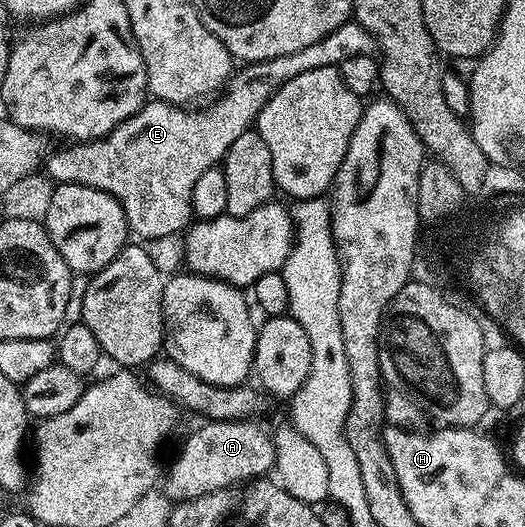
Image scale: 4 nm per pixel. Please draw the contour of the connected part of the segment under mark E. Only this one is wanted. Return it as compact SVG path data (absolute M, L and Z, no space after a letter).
M348 20L332 35L324 35L324 39L304 47L304 51L292 51L292 55L280 55L271 61L246 63L231 76L225 90L213 98L205 107L183 107L169 105L167 101L157 99L147 100L136 115L124 119L106 137L99 141L79 141L67 144L67 149L51 152L44 162L44 173L51 177L51 182L67 185L76 183L84 187L96 187L108 195L112 195L120 203L126 216L129 232L143 242L158 241L161 237L170 237L173 233L181 234L191 224L192 190L204 171L215 168L226 156L228 147L240 139L240 135L251 132L252 126L258 120L258 112L268 103L268 99L288 79L296 79L304 71L316 71L320 67L337 67L344 63L344 59L353 59L356 55L374 57L376 46L374 37L360 27L356 20Z

